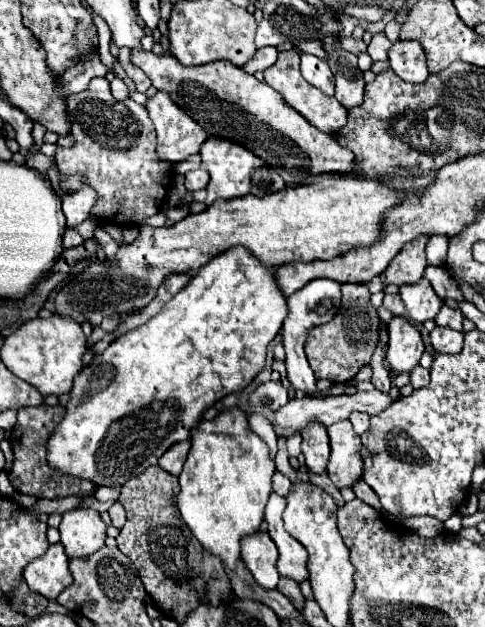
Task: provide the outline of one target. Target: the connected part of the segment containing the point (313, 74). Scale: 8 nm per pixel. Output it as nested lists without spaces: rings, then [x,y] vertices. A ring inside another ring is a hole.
[[[302,52],[302,62],[300,62],[300,70],[302,70],[302,76],[316,88],[320,88],[322,92],[328,92],[328,94],[334,94],[334,76],[328,68],[328,64],[314,56],[314,54],[306,54]]]

